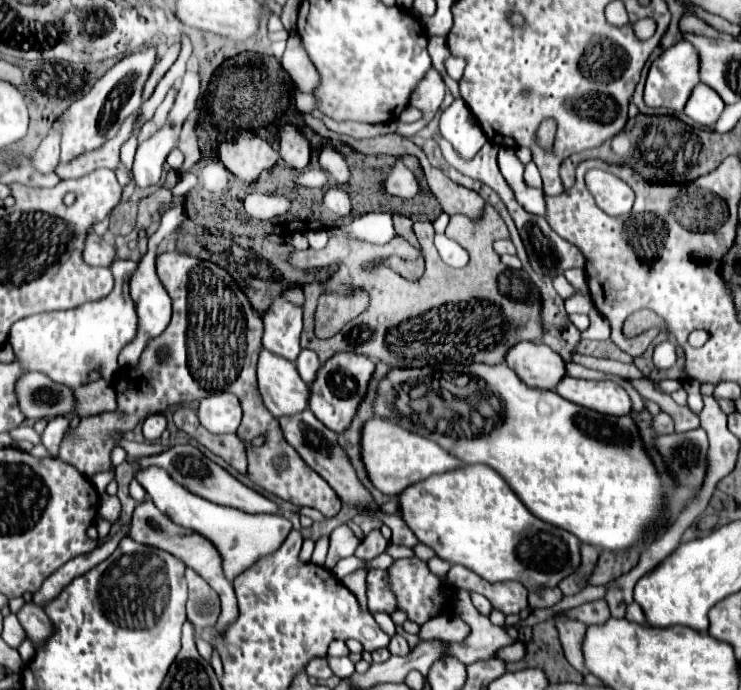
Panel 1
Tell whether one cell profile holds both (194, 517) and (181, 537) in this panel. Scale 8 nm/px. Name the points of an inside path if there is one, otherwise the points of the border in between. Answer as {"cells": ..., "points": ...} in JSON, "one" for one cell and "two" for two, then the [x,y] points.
{"cells":"two","points":[[164,514],[169,516],[170,520],[173,520],[177,525],[194,530],[194,532],[198,532],[198,534],[210,539],[211,542]]}

